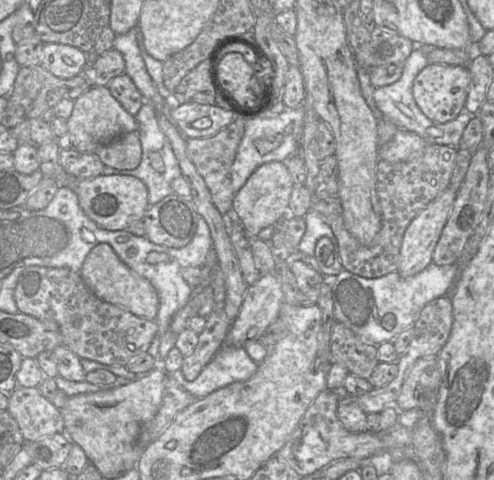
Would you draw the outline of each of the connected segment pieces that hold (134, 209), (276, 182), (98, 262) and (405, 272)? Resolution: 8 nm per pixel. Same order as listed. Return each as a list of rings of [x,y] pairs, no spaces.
[[[102,174],[88,179],[67,177],[55,180],[59,182],[59,188],[70,187],[76,193],[85,214],[106,230],[125,230],[131,223],[142,220],[150,206],[147,186],[134,176]]]
[[[269,162],[258,167],[233,198],[233,208],[248,237],[257,237],[265,227],[275,225],[288,215],[289,200],[293,189],[290,173],[283,162]]]
[[[107,243],[96,245],[87,255],[80,270],[89,290],[99,299],[124,308],[132,314],[155,320],[159,309],[159,296],[149,280],[131,270]]]
[[[449,186],[410,222],[400,250],[397,272],[401,277],[412,277],[433,262],[433,252],[449,218],[456,193]]]

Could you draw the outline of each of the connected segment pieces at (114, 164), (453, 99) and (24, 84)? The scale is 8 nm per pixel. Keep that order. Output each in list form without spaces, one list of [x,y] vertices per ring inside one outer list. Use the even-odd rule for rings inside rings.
[[[138,131],[124,134],[94,153],[105,165],[118,170],[135,169],[141,161],[142,148]]]
[[[430,63],[415,77],[412,93],[417,106],[428,119],[446,123],[454,120],[464,108],[469,83],[467,66]]]
[[[86,63],[85,67],[70,79],[58,78],[41,65],[20,67],[13,90],[8,98],[14,99],[16,103],[21,105],[29,119],[39,118],[45,110],[53,108],[62,99],[76,100],[89,90],[92,87],[91,66]]]

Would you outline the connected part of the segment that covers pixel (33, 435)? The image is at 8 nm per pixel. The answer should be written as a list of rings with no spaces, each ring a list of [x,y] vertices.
[[[17,386],[8,393],[7,411],[17,422],[26,442],[64,433],[60,409],[42,396],[37,387]]]

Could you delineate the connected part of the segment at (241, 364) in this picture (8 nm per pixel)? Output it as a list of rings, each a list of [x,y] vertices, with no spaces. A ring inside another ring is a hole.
[[[222,345],[195,380],[187,381],[181,369],[167,375],[198,399],[231,383],[250,379],[258,365],[243,347]]]

